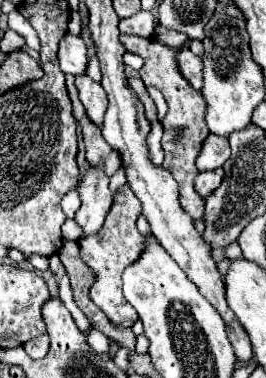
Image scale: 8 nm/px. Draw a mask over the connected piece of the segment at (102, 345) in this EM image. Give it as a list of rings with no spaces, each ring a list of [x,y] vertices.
[[[91,330],[91,332],[85,334],[85,338],[87,338],[89,346],[91,346],[95,352],[99,352],[99,354],[109,354],[109,338],[107,338],[105,334]]]

